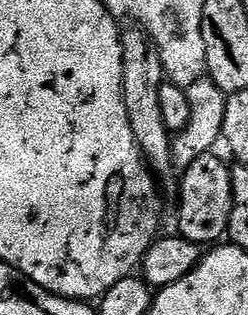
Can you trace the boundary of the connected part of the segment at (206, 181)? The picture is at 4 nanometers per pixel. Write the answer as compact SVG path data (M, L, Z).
M207 154L196 158L191 164L185 165L186 173L183 176L181 173L180 176L182 197L178 200L177 231L185 240L199 246L210 246L221 241L227 235L232 214L231 165L225 164L220 157L214 155Z

